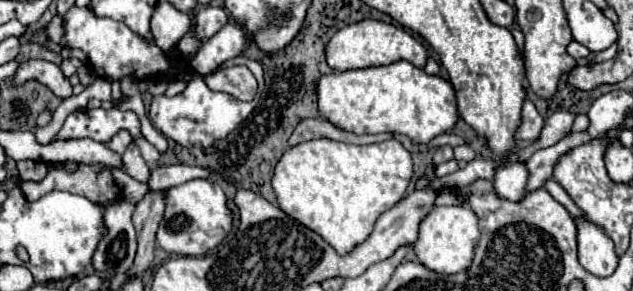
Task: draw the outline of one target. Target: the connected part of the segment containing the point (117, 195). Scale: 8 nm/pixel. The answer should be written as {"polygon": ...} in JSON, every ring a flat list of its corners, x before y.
{"polygon":[[52,164,50,170,48,170,48,174,44,176,44,180,40,180,40,182,22,182,20,178,16,178,16,182,18,182,20,190,24,192,24,196,26,196,28,200,38,200,38,198,42,198,44,194,48,194,48,192,52,192,52,190,66,190,66,192,72,192,72,194,80,194,80,196,88,198,90,202,98,204,100,208,108,208,108,206,112,206,112,204,116,204,116,202,122,200,122,190,120,190,120,186,114,182,112,172,106,170,102,164,96,164,96,166,78,164,78,168,76,168,74,172,66,170,66,168,60,166,60,164]]}

